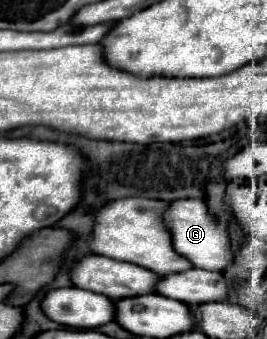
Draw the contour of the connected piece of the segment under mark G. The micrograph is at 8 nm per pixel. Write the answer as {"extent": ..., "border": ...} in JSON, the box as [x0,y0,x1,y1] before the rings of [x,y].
{"extent":[166,199,230,269],"border":[[[202,199],[194,201],[170,201],[166,205],[166,225],[170,225],[170,235],[178,255],[186,257],[198,269],[224,269],[230,265],[230,237],[228,231],[214,221]]]}

